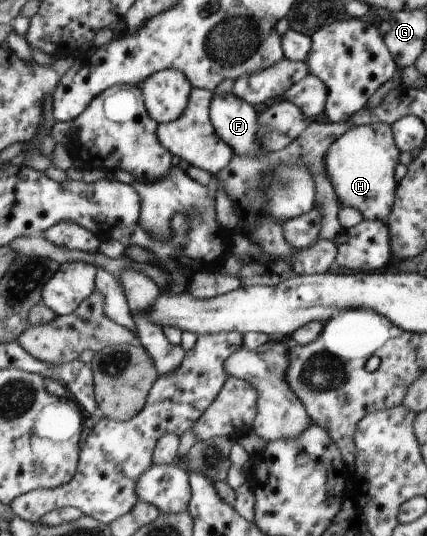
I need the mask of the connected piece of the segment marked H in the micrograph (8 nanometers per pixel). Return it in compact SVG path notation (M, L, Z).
M375 122L350 127L333 142L325 157L325 171L338 203L356 209L364 220L385 222L388 213L391 213L392 201L396 200L396 181L392 173L396 167L398 151L392 129L387 124Z

